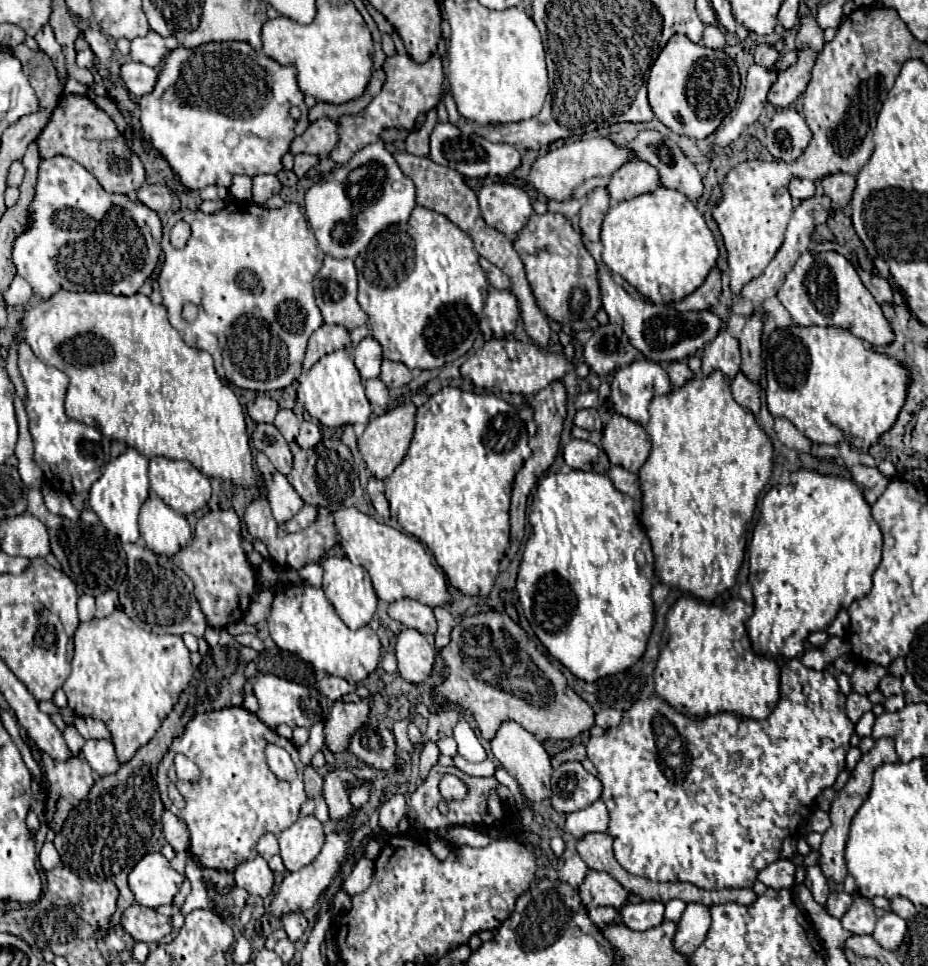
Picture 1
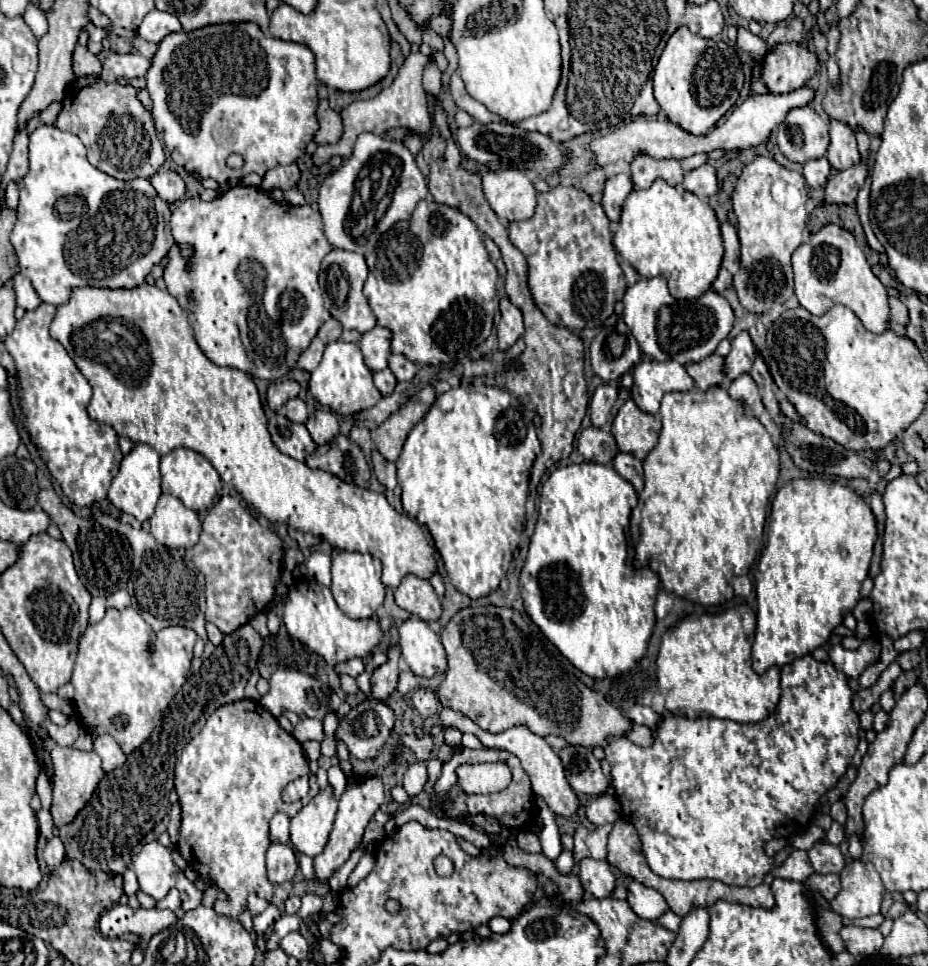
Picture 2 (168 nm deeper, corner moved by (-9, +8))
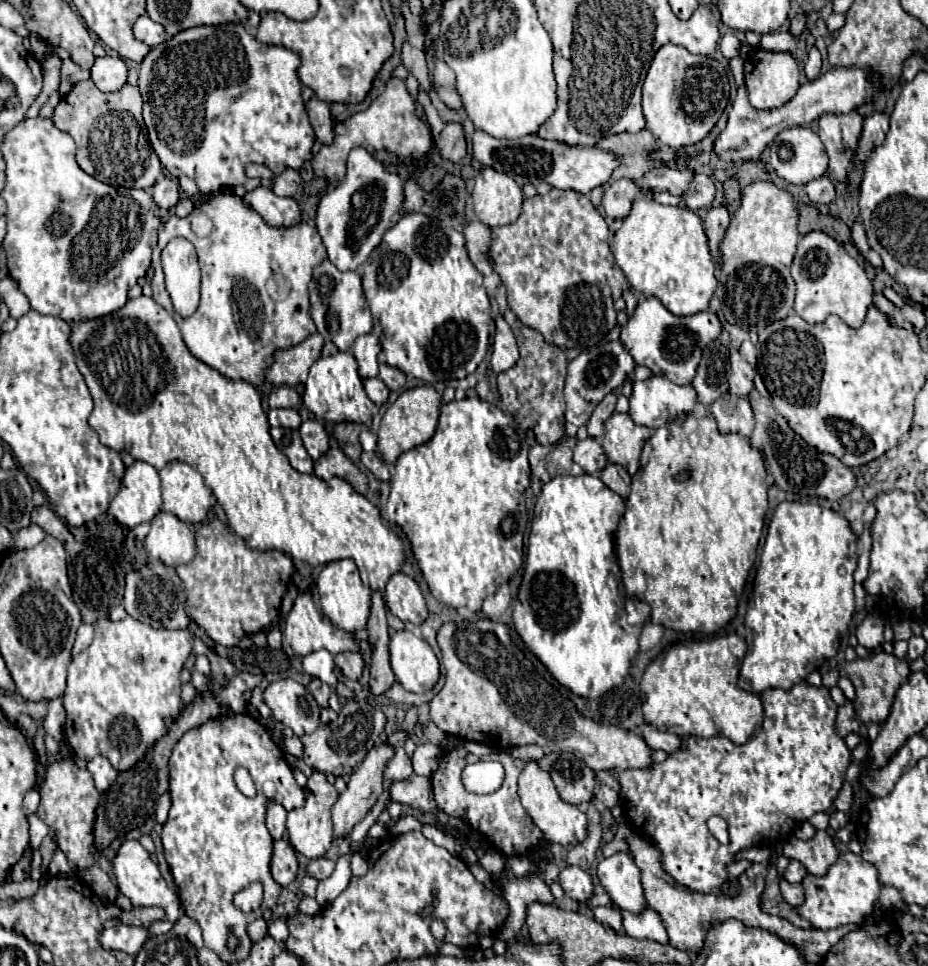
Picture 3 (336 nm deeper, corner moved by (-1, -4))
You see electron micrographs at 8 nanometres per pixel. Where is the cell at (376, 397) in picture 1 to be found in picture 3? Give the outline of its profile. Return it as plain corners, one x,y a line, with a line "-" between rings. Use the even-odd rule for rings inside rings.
366,378
364,380
364,388
366,388
366,394
368,398
374,402
374,404
384,404
388,400
388,394
390,390
386,388
386,384
380,380
380,378

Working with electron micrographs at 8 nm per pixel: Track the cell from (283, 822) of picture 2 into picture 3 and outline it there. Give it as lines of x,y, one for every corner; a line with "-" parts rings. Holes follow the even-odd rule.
272,800
268,802
268,806
266,806
266,826
268,826
274,840
282,838
284,832
286,832
286,814
288,812
282,804
272,802

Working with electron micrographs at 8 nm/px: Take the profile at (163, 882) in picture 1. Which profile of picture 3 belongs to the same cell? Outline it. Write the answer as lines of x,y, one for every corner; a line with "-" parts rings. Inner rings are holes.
126,840
114,860
112,860
112,872
116,876
116,886
118,890
130,898
130,902
134,906
158,906
158,908
164,908
166,910
166,916
170,922
176,922
180,916
182,916
182,908
180,908
180,900
178,900
178,894
172,892
164,878
160,876
158,872
158,866
152,862
150,854
142,848
142,844
138,840

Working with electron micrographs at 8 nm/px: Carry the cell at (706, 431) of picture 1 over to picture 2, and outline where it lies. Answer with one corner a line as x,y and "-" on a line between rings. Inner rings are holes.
710,386
706,392
700,390
692,390
688,392
670,392
662,398
660,404
660,418
662,418
662,430
658,436
658,444
654,446
654,450
646,456
644,460
644,502
640,508
640,526
638,526
638,534
634,536
636,540
636,564
648,564
652,566
652,570
658,572
662,586
666,592
674,592
678,596
688,596
690,600
702,604
702,606
714,606
714,604
724,604
732,592
730,592
730,582
736,576
748,574
760,546
762,546
762,526
764,526
764,518
768,514
768,502
770,502
770,494
776,488
778,482
778,472
780,472
780,458
778,458
778,448
774,446
770,434
766,432
766,428
756,420
746,416
746,408
740,400
734,400
728,396
728,390
724,386

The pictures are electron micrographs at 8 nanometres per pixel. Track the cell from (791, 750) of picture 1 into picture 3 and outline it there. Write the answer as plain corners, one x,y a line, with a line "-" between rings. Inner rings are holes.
808,682
796,684
792,690
766,690
760,694
764,702
764,726
758,736
738,746
724,736
684,738
684,748
670,754
666,762
654,764
650,770
614,770
612,774
622,784
622,798
628,806
632,830
646,840
654,842
662,852
664,870
676,878
676,882
700,892
726,890
730,896
738,894
738,886
730,882
726,866
732,864
732,856
750,846
772,846
782,842
796,822
806,822
816,812
824,812
832,806
838,790
842,788
846,768
850,764
850,750
844,738
836,734
834,720
838,706
832,700
828,688
814,688
-
720,816
728,824
730,844
720,844
708,830
708,818

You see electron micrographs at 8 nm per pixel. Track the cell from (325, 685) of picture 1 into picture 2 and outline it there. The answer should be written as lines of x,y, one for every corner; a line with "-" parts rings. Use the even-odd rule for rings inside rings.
352,658
352,660
348,660
348,662
338,664
334,670
336,670
338,674
350,674
350,676
356,678
358,674
364,672
364,662
362,662
360,658

